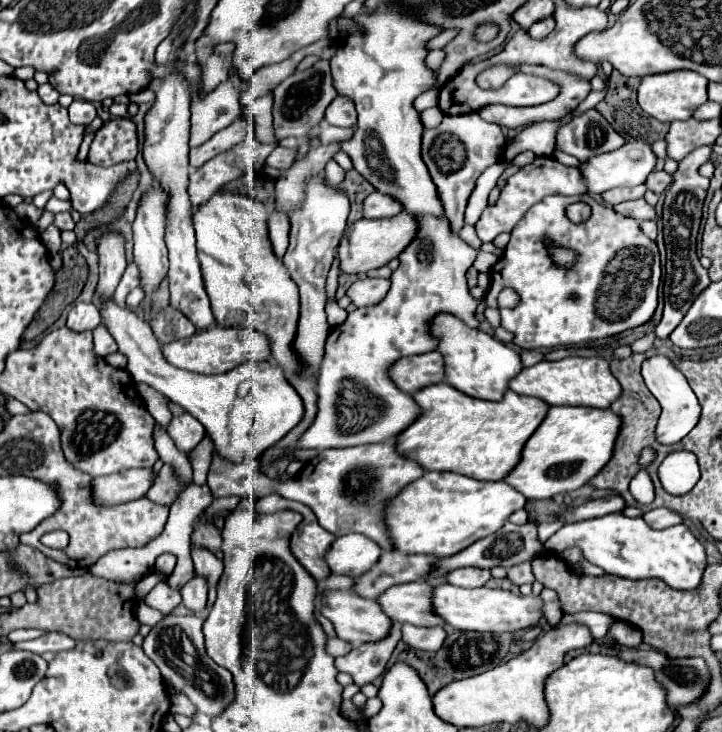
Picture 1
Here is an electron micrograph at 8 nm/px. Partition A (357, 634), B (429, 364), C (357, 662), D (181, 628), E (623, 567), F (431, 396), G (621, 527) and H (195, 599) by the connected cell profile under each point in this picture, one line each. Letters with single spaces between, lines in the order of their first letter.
A
B
C
D
E G
F
H

